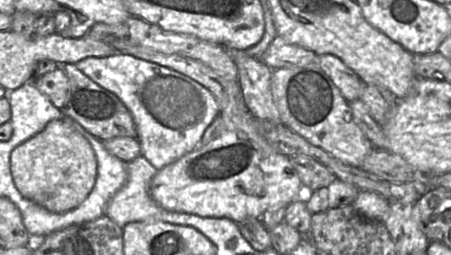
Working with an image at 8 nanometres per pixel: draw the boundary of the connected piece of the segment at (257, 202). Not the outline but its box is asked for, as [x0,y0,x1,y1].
[117,47,301,223]

